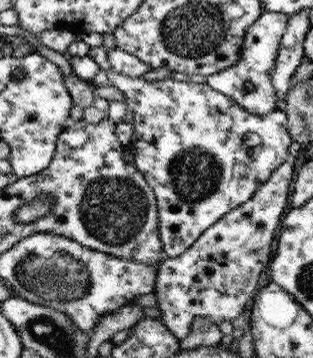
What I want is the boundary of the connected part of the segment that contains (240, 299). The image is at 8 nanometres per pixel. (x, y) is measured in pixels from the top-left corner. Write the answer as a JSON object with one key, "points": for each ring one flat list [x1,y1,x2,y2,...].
{"points":[[292,159,280,164,272,176,256,190,252,198,241,206,230,210,210,229,207,229,181,257,165,258,160,266,154,294,157,296,157,308,161,312,161,321,179,341,191,332,192,319,200,315,220,324,225,320,234,320,249,308,255,295,258,281,271,262,272,242,277,236,283,216,288,212,288,190,294,178]]}

